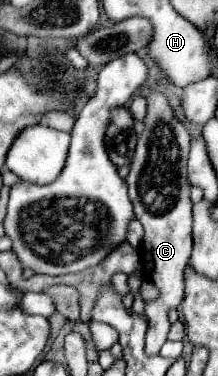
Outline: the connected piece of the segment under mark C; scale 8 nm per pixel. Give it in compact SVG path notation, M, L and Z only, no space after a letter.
M151 89L147 95L147 115L143 119L143 133L139 135L137 151L133 155L131 171L127 175L129 197L135 205L135 215L145 229L141 255L143 267L147 267L149 279L157 285L159 297L145 305L145 315L149 319L149 331L145 339L145 351L155 355L161 345L167 341L169 319L167 313L177 309L183 299L183 269L191 257L191 197L189 197L189 179L187 179L187 155L189 155L189 131L175 117L175 111L169 103L169 97L157 89Z

